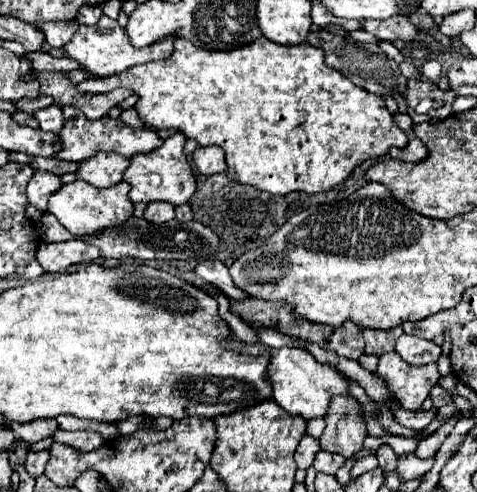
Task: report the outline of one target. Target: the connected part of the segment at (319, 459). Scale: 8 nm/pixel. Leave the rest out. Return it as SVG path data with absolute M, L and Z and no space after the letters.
M318 452L316 454L316 460L314 460L314 468L316 472L324 472L324 474L330 474L334 476L338 472L338 468L344 464L344 456L340 454L328 454L328 452Z

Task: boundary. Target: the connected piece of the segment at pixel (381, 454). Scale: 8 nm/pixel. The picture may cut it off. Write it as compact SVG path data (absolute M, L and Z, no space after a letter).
M382 445L376 451L376 457L379 461L379 466L385 472L396 472L398 457L389 445Z

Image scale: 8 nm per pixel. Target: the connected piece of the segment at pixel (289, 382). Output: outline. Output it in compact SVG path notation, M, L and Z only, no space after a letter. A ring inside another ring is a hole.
M232 340L226 342L226 346L232 346L238 352L248 352L248 354L260 354L264 350L268 350L272 354L270 364L268 364L268 378L272 382L274 388L274 400L292 416L302 416L304 420L312 420L312 418L324 418L330 410L330 402L332 396L352 396L348 382L344 380L344 376L336 374L336 370L316 362L316 358L312 358L306 350L300 348L268 348L264 344L258 342L258 346L242 346L240 342Z

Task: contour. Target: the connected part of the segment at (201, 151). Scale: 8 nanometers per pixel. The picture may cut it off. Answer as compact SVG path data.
M198 146L194 150L194 162L200 174L206 174L206 176L226 170L224 150L220 146Z

